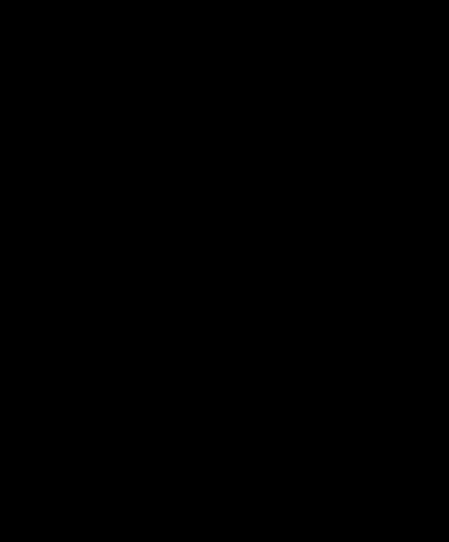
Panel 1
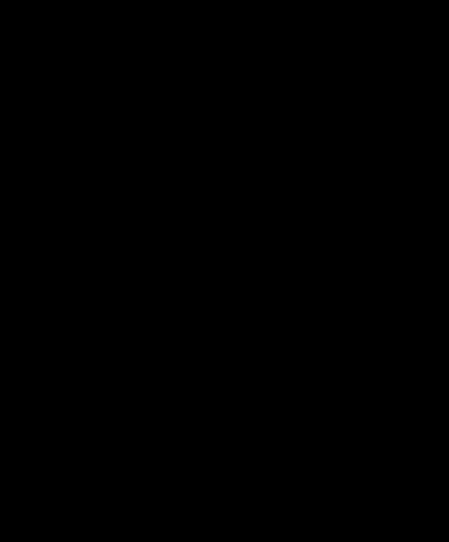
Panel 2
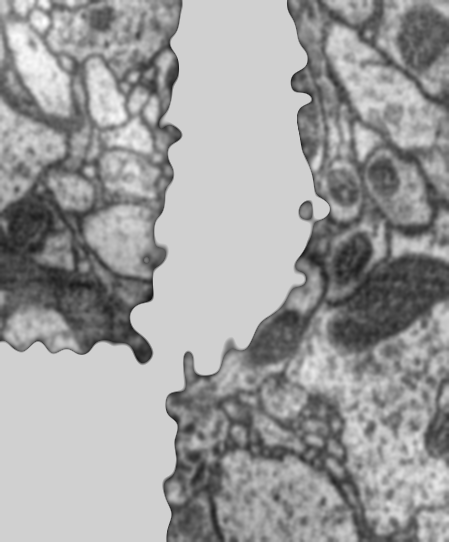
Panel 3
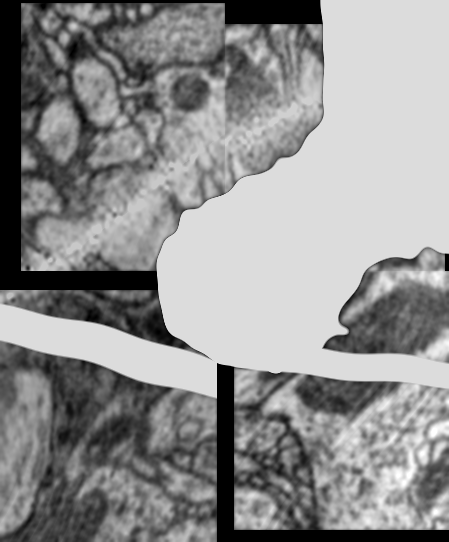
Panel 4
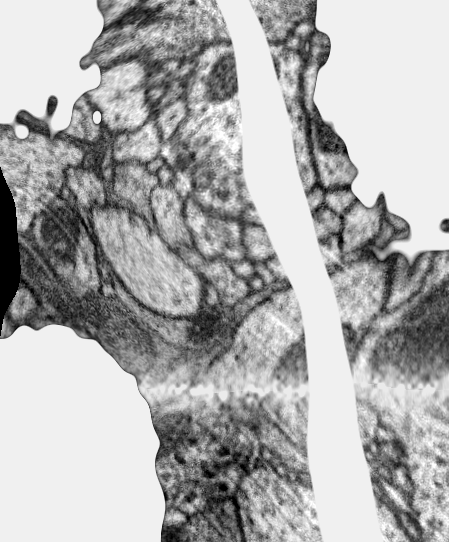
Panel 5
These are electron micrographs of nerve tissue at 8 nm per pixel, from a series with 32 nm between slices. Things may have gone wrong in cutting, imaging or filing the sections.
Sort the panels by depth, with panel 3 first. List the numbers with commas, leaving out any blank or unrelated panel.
3, 5, 4

